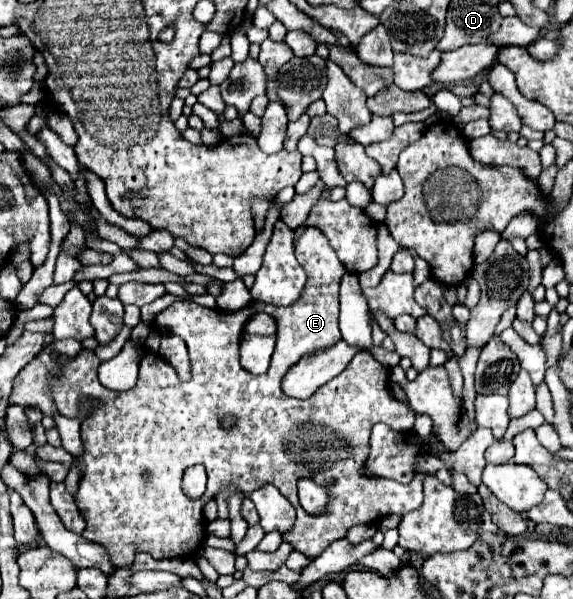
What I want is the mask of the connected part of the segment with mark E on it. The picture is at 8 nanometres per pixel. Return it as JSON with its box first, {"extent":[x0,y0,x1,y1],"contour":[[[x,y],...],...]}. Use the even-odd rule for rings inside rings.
{"extent":[51,227,423,569],"contour":[[[307,227],[303,237],[297,241],[295,257],[307,271],[307,283],[297,303],[289,307],[265,305],[265,313],[277,321],[277,345],[271,359],[271,367],[265,375],[253,375],[245,371],[239,363],[241,331],[255,313],[263,311],[263,303],[253,301],[241,311],[225,313],[219,309],[201,307],[193,301],[175,301],[171,307],[167,307],[157,315],[155,329],[171,331],[187,343],[193,367],[193,375],[189,381],[179,381],[175,369],[171,369],[167,361],[155,357],[153,353],[145,353],[139,365],[137,385],[123,393],[107,391],[97,379],[97,369],[101,361],[93,351],[87,349],[81,349],[79,355],[63,367],[61,379],[51,381],[57,409],[65,417],[79,417],[83,399],[97,401],[97,407],[91,411],[91,415],[81,419],[81,439],[85,445],[85,453],[79,457],[79,461],[81,467],[85,465],[85,473],[83,481],[79,483],[75,501],[83,521],[87,523],[81,537],[103,545],[115,567],[119,569],[133,567],[133,557],[137,549],[131,549],[131,543],[137,545],[139,551],[145,551],[155,559],[193,557],[195,551],[205,541],[207,521],[203,517],[203,505],[209,499],[213,499],[217,489],[225,483],[235,483],[239,485],[241,491],[253,491],[257,487],[273,483],[281,491],[281,495],[287,497],[291,505],[297,509],[295,527],[283,533],[283,541],[289,543],[295,551],[303,553],[305,557],[317,557],[327,545],[331,545],[337,539],[343,539],[347,529],[353,525],[375,523],[391,513],[405,515],[421,505],[421,481],[423,481],[421,475],[415,475],[415,479],[409,485],[401,485],[391,479],[367,479],[361,473],[363,463],[369,455],[369,433],[375,423],[385,423],[391,429],[413,429],[415,421],[415,413],[411,413],[407,405],[403,405],[391,395],[389,369],[383,367],[371,353],[357,353],[355,359],[345,367],[345,371],[335,379],[331,379],[329,383],[325,383],[321,389],[317,389],[311,395],[311,399],[299,401],[283,393],[281,381],[287,369],[295,365],[295,361],[301,361],[303,355],[307,353],[327,349],[341,339],[337,317],[339,317],[339,281],[345,275],[343,263],[337,259],[327,237],[315,227]],[[223,415],[237,417],[237,423],[229,431],[221,429],[219,425]],[[195,463],[203,463],[207,467],[207,477],[209,477],[207,491],[199,499],[187,497],[181,487],[185,469]],[[299,477],[311,477],[319,485],[329,487],[331,501],[323,515],[311,517],[305,515],[305,511],[301,509],[297,499]]]}

